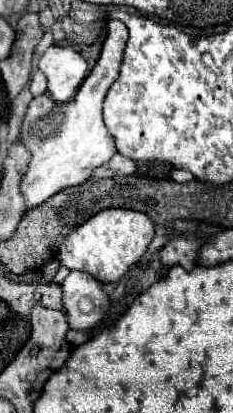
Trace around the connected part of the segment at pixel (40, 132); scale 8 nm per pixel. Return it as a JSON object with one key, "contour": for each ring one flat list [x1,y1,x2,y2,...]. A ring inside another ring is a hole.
{"contour":[[107,22,107,38,101,50,101,56,77,90,71,102,55,102,47,94,31,100,27,114,21,126,21,138,31,150,31,164,23,178,23,194,27,208,33,208,63,188,83,184,91,172,115,154,115,140,109,136,109,130,103,122,103,100,109,86,117,80,117,72,123,60,123,48,127,40,127,28,123,22]]}

